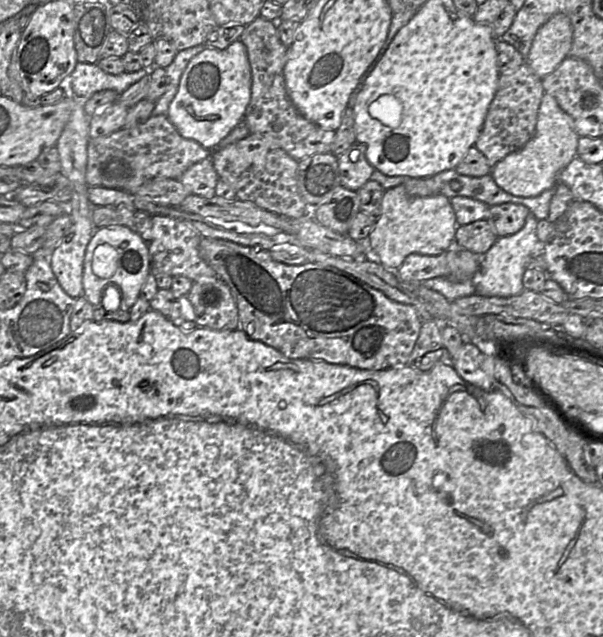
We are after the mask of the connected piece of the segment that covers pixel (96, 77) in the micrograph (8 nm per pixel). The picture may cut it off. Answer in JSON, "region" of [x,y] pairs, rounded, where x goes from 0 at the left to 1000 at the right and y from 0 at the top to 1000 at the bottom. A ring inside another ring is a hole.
{"region":[[[129,97],[100,137],[108,140],[108,151],[146,157],[156,146],[169,141],[191,141],[201,148],[247,113],[247,108],[235,107],[227,113],[207,111],[197,118],[186,118],[172,113],[159,99]]]}

